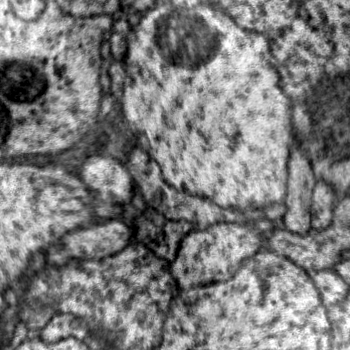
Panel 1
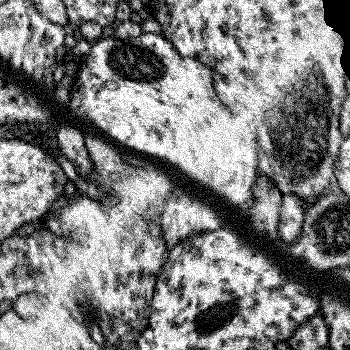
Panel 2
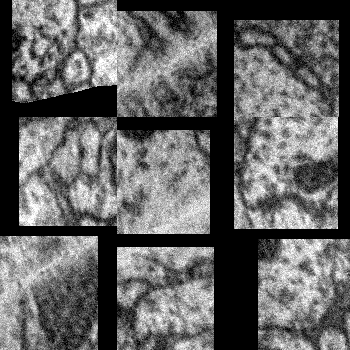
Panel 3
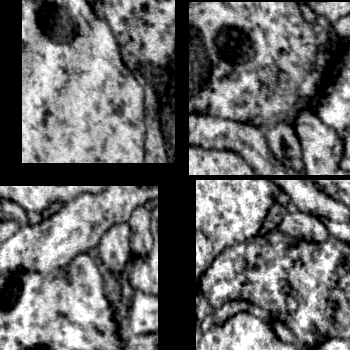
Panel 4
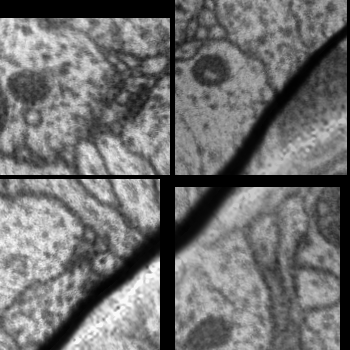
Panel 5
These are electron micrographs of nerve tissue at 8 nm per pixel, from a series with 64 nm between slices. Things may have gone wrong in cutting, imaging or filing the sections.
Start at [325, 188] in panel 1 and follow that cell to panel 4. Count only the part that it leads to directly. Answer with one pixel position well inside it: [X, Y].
[141, 223]

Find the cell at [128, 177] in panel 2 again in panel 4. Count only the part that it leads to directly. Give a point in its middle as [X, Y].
[323, 149]

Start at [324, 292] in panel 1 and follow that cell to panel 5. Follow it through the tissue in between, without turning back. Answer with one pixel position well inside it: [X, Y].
[315, 289]

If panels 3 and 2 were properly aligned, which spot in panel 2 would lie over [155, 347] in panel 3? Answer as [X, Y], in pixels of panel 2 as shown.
[187, 245]

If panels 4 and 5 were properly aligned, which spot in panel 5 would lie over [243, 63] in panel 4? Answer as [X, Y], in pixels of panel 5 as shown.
[38, 103]

